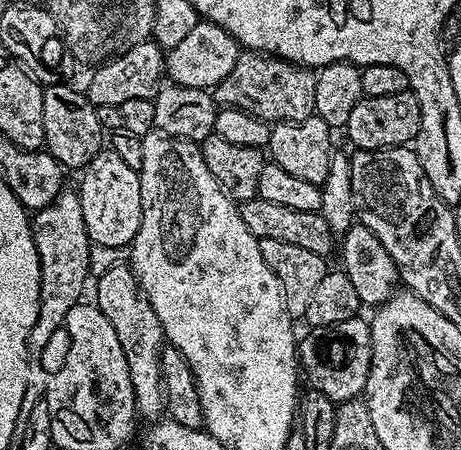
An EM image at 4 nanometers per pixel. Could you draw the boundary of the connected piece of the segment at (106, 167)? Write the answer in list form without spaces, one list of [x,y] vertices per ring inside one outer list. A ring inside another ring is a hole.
[[[102,149],[82,172],[79,194],[84,225],[90,242],[107,249],[126,248],[140,231],[143,206],[138,170],[115,151]]]

